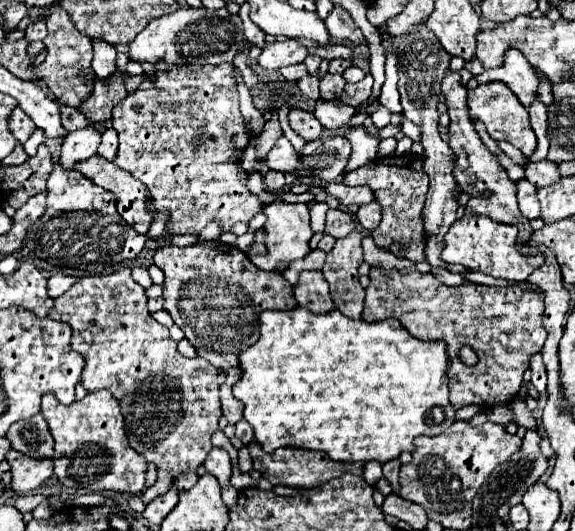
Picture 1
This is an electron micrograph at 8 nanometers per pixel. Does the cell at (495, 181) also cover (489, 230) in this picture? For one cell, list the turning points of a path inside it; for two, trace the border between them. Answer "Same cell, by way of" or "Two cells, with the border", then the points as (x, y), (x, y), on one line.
Two cells, with the border (466, 213), (474, 215), (486, 215), (486, 217), (490, 217), (490, 219), (502, 223), (515, 225), (518, 228), (519, 241)

